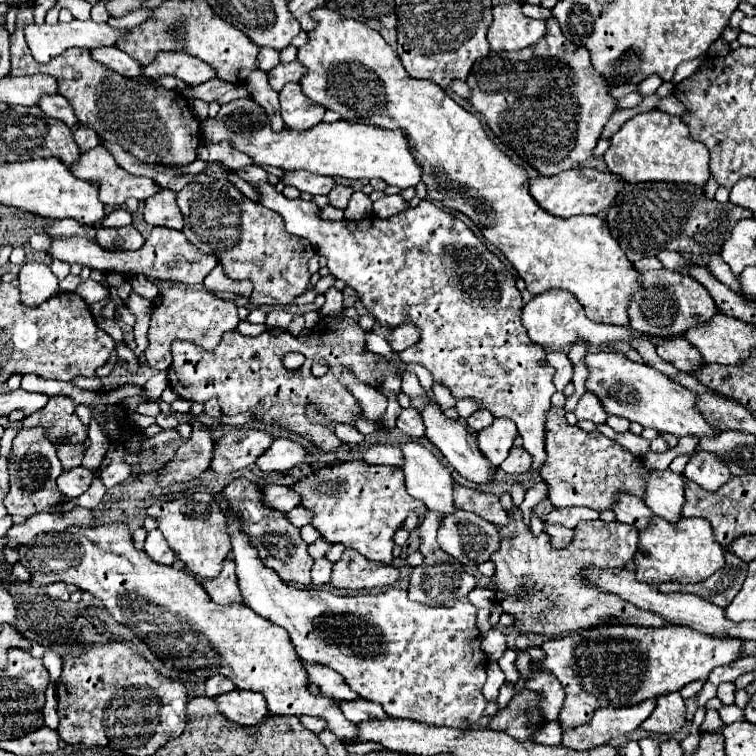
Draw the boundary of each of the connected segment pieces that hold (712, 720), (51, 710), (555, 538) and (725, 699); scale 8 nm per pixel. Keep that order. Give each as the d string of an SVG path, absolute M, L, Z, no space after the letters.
M707 710L707 716L705 716L703 724L701 724L701 730L711 732L711 730L719 730L721 726L723 726L723 722L719 718L719 712L717 710Z
M50 682L45 692L45 706L42 710L45 725L56 730L59 725L59 717L57 715L57 687L56 683Z
M545 524L545 532L549 532L549 536L551 536L551 544L555 546L555 548L563 548L565 544L569 544L569 538L573 536L573 532L569 530L569 528L565 528L565 526L559 526L559 524Z
M729 682L729 684L721 684L719 688L717 688L717 696L721 698L721 702L723 704L733 704L733 700L735 700L735 684L733 682Z

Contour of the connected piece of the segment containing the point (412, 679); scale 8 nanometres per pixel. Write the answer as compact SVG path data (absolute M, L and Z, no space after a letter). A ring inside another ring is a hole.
M217 492L213 494L213 498L217 500L227 522L243 602L259 616L271 620L277 626L283 626L289 632L297 654L305 662L319 662L331 666L345 678L353 692L357 692L365 700L381 704L383 710L389 712L389 716L401 716L449 728L461 728L463 718L467 718L471 724L481 718L487 704L481 692L485 684L487 658L481 650L479 630L475 626L477 608L467 598L457 600L453 608L431 608L425 604L411 602L407 598L407 590L401 588L389 588L383 592L363 592L357 596L335 596L325 590L295 588L283 582L277 572L269 570L263 564L257 554L257 548L253 548L251 544L249 534L241 530L243 516L229 506L225 496Z

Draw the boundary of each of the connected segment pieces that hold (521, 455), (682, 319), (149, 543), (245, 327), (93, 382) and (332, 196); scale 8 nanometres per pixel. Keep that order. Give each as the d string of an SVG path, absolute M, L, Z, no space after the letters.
M513 446L509 450L509 456L501 462L499 468L503 468L507 474L521 474L531 470L531 464L533 464L533 456L529 456L529 452L523 446L519 448Z
M653 270L639 276L641 288L633 294L629 302L631 326L649 336L681 336L693 324L709 320L717 312L711 294L691 276L673 270Z
M151 530L145 540L145 552L159 564L169 564L169 566L179 566L177 554L169 548L167 540L161 536L159 530Z
M243 320L243 322L239 322L237 330L241 334L245 334L245 336L259 336L259 334L263 334L267 330L267 326L265 324L251 324L251 322Z
M75 376L73 380L71 380L75 386L79 386L79 388L83 388L83 390L103 390L103 382L99 380L99 378L85 378L85 376Z
M337 184L333 186L333 190L329 192L329 204L337 206L337 208L347 208L347 202L349 202L349 196L353 194L353 188L349 186L343 186L343 184Z

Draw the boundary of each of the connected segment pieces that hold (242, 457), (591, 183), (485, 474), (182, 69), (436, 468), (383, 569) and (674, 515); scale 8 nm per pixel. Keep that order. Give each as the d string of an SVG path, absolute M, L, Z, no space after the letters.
M255 428L227 432L213 448L211 468L227 474L253 464L273 442L273 434Z
M577 168L567 170L557 176L539 176L531 180L529 190L533 192L533 198L539 202L541 208L545 208L553 216L571 218L577 214L599 214L601 210L609 208L609 204L615 200L615 196L625 186L625 180L617 174L599 172L595 168Z
M429 400L423 408L421 408L421 416L423 416L423 424L425 424L425 436L429 438L429 442L433 446L439 448L439 452L447 458L447 462L461 474L465 476L467 480L471 482L489 482L493 480L493 466L485 460L485 456L481 454L481 450L477 448L477 440L475 440L475 434L473 432L467 432L467 428L457 422L457 420L451 420L443 414L443 410L433 402Z
M157 52L155 60L144 67L143 73L153 78L175 76L187 84L201 84L215 76L215 72L205 62L185 52Z
M401 442L405 486L413 498L425 502L429 510L449 514L455 512L453 504L453 478L441 460L417 442Z
M345 550L341 560L333 566L331 584L349 590L367 590L393 586L401 578L401 568L367 560L357 550Z
M649 468L643 476L645 494L643 502L651 512L669 522L681 518L683 498L683 476L673 474L671 470L653 470Z

